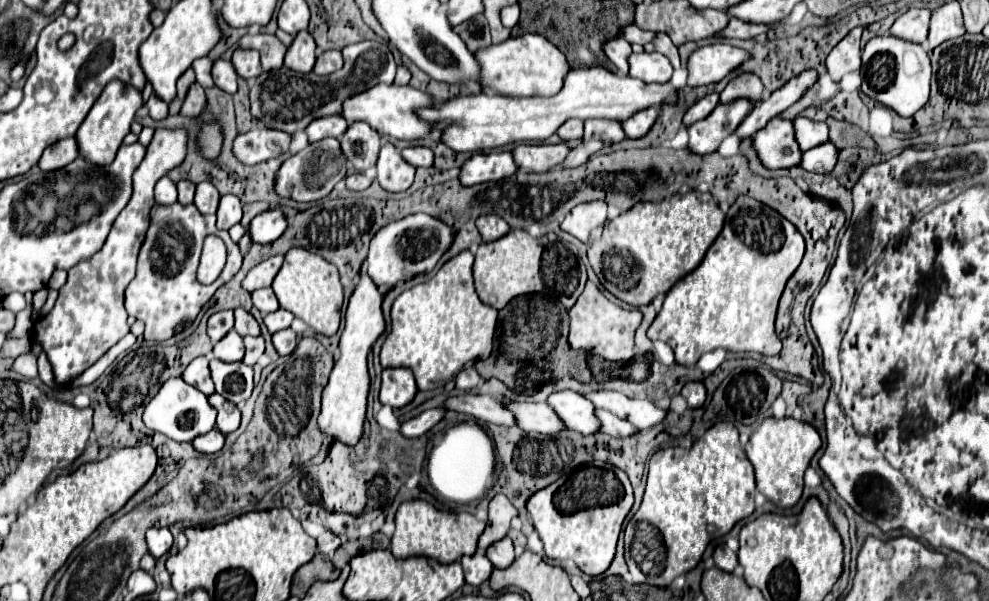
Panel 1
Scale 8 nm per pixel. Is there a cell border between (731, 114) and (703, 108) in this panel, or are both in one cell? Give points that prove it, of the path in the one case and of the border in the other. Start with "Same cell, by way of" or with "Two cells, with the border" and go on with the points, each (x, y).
Two cells, with the border (688, 128), (696, 123), (696, 121), (701, 121), (708, 117), (719, 103)

